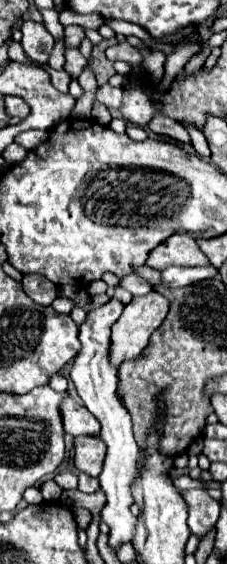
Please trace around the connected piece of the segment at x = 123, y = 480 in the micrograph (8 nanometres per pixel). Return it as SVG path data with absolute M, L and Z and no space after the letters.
M111 298L109 304L87 314L85 322L79 326L81 350L71 368L71 380L77 386L79 396L83 398L87 410L101 422L101 440L107 444L107 458L103 472L99 476L101 488L107 496L107 504L101 510L101 520L109 526L109 546L117 548L123 542L129 542L135 534L135 516L129 512L131 502L131 476L135 476L135 464L139 464L139 446L133 438L133 424L127 408L117 398L117 372L107 362L109 356L109 334L111 326L123 312L123 304Z

